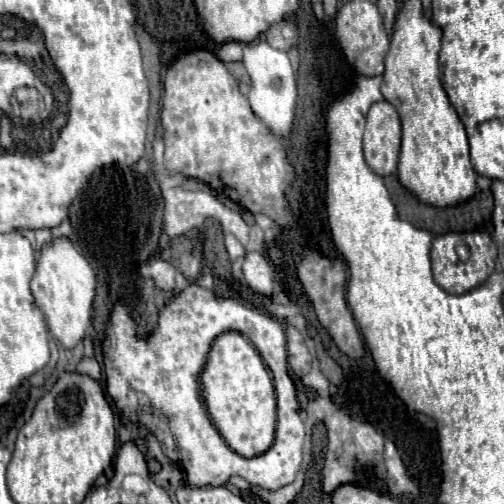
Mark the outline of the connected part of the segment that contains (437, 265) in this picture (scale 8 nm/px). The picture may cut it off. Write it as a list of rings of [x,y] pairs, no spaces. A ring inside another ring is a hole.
[[[464,232],[464,234],[444,234],[436,236],[432,242],[432,274],[436,276],[436,284],[444,288],[446,292],[468,292],[476,288],[476,284],[482,284],[496,268],[496,254],[498,248],[494,246],[492,238],[486,232]],[[466,244],[470,248],[470,258],[462,262],[456,254],[456,246]]]

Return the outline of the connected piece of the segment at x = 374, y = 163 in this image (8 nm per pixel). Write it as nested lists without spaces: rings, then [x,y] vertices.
[[[386,100],[372,104],[366,116],[364,160],[378,176],[390,176],[396,172],[400,132],[402,126],[396,108]]]

